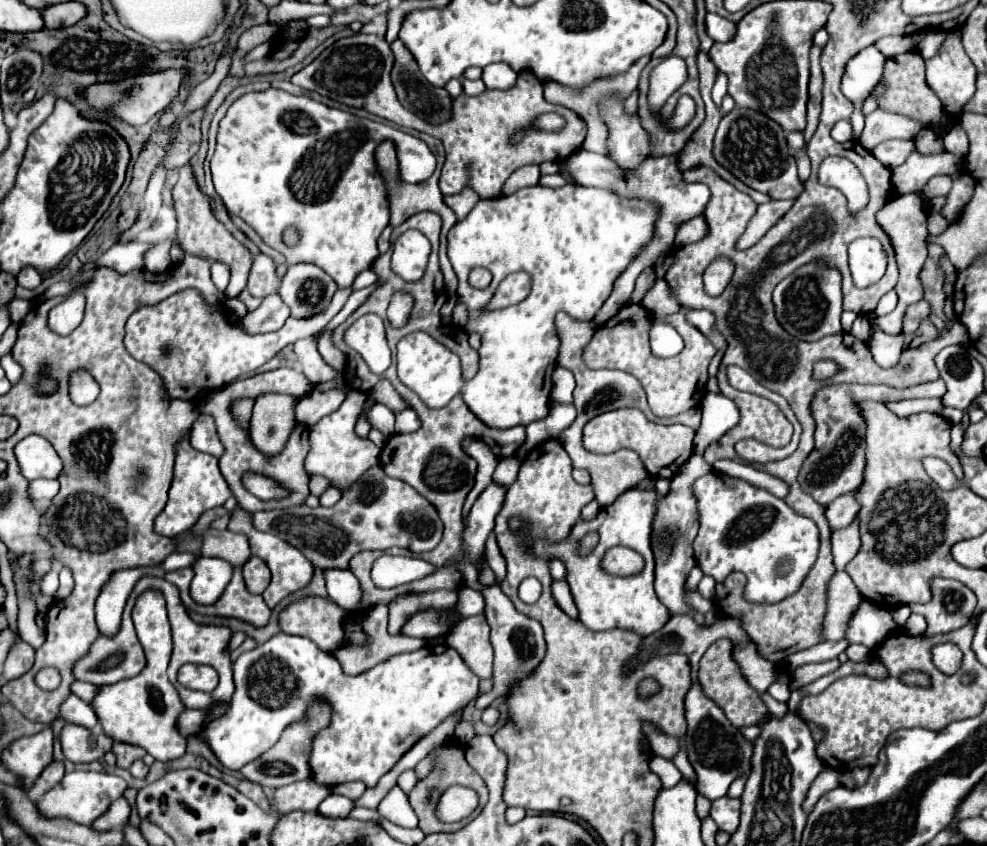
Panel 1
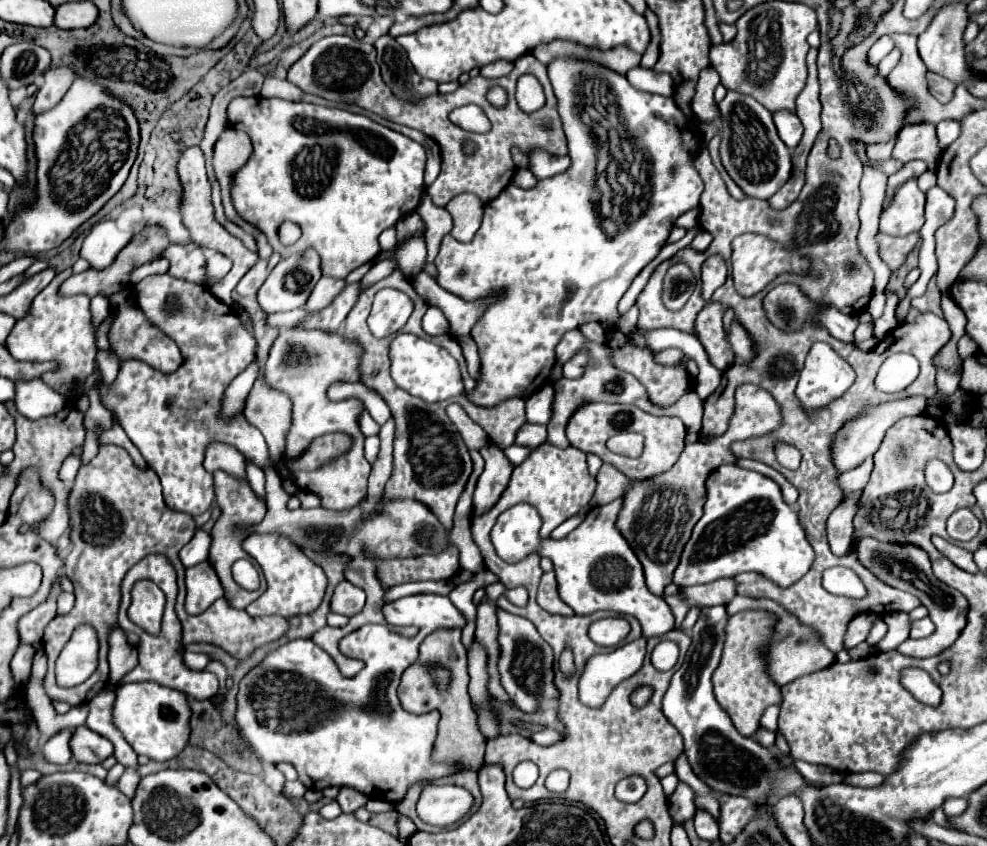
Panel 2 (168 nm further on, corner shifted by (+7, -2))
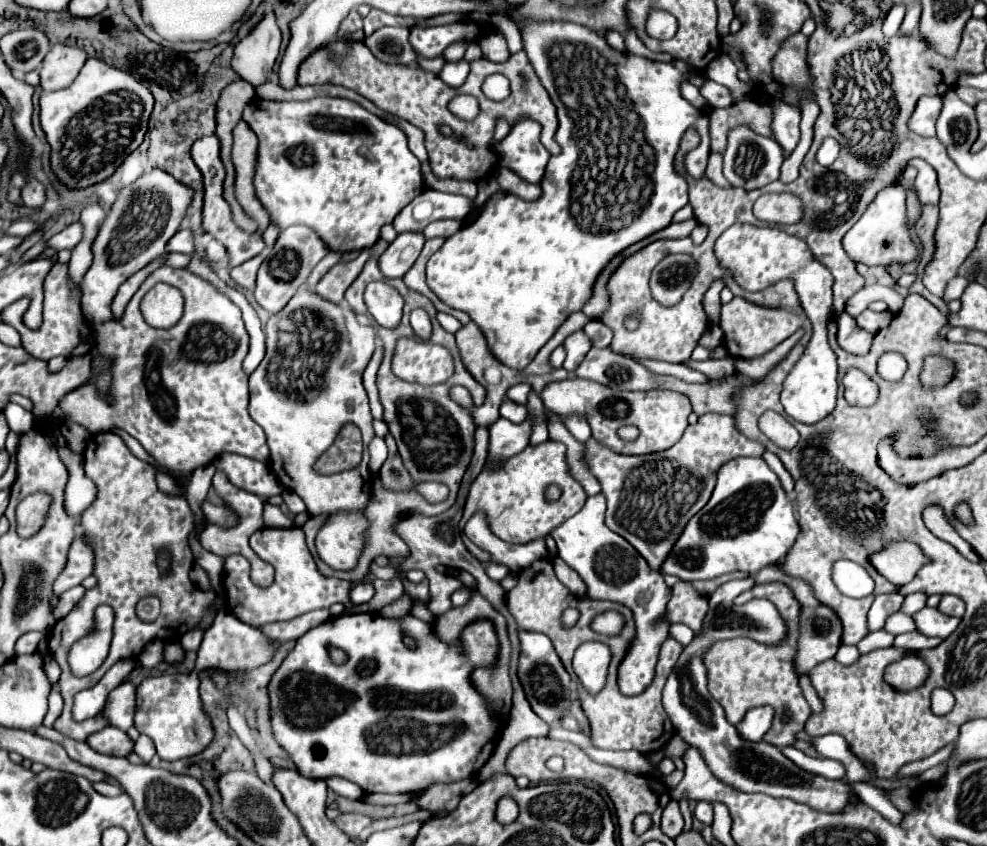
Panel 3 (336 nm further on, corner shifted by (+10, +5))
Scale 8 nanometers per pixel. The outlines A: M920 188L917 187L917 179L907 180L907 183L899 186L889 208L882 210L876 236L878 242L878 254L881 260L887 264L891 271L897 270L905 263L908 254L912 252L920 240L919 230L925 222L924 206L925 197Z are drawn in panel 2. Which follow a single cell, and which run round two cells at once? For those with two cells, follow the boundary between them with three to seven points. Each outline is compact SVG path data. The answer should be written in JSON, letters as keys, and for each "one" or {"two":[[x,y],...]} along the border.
{"A":{"two":[[878,232],[896,236],[906,235],[911,232],[917,233]]}}

